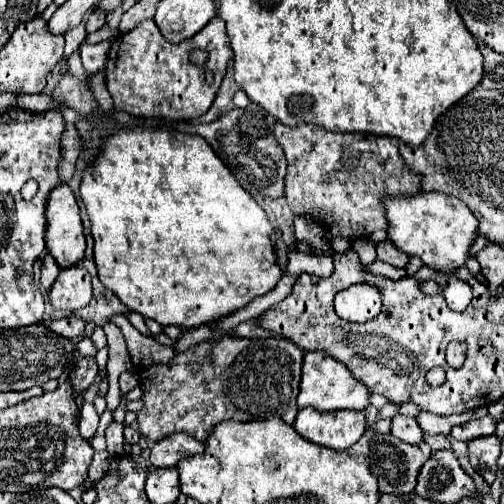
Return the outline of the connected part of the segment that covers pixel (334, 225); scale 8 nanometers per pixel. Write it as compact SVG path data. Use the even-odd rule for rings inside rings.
M276 123L274 135L288 159L286 201L290 209L296 215L310 215L316 221L324 221L332 235L356 239L376 229L386 229L380 197L420 191L420 175L404 167L398 153L400 141L392 137L372 139L372 151L364 155L364 151L354 149L354 143L360 141L360 133L330 133L316 125L286 127ZM378 151L388 151L386 163L382 163L384 159Z

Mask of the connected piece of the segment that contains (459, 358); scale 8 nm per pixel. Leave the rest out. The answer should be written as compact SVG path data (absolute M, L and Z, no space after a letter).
M452 341L446 349L446 359L452 367L458 367L464 363L464 355L466 355L466 343L460 341Z

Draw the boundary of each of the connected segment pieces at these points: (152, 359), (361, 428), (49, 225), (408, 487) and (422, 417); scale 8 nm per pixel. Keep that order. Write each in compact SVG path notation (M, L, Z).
M114 315L112 323L116 323L126 339L128 345L128 353L132 357L132 363L136 367L150 367L154 363L170 363L176 357L176 349L158 343L152 337L142 335L140 331L136 331L130 321L122 315Z
M304 407L294 421L294 429L308 441L336 451L346 451L366 433L366 417L362 411L350 409L322 413Z
M58 185L46 201L46 249L60 269L82 261L86 239L78 203L68 185Z
M378 433L370 443L370 469L378 479L380 493L394 493L394 495L412 493L416 487L416 477L420 473L420 467L428 461L428 457L430 457L430 447L426 443L422 449L418 445L404 443L390 433Z
M478 407L478 409L472 409L472 411L466 411L466 413L460 413L460 415L448 415L448 417L440 417L440 415L434 415L434 413L428 413L428 411L422 411L416 421L420 421L422 429L430 435L434 433L448 433L454 425L462 425L470 419L478 419L478 417L484 417L488 415L488 409L486 407Z

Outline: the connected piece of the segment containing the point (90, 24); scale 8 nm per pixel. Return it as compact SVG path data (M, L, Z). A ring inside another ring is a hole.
M94 9L92 13L90 13L90 17L88 17L88 21L86 21L86 33L94 33L94 31L98 31L104 23L106 23L106 13L102 11L102 9Z

